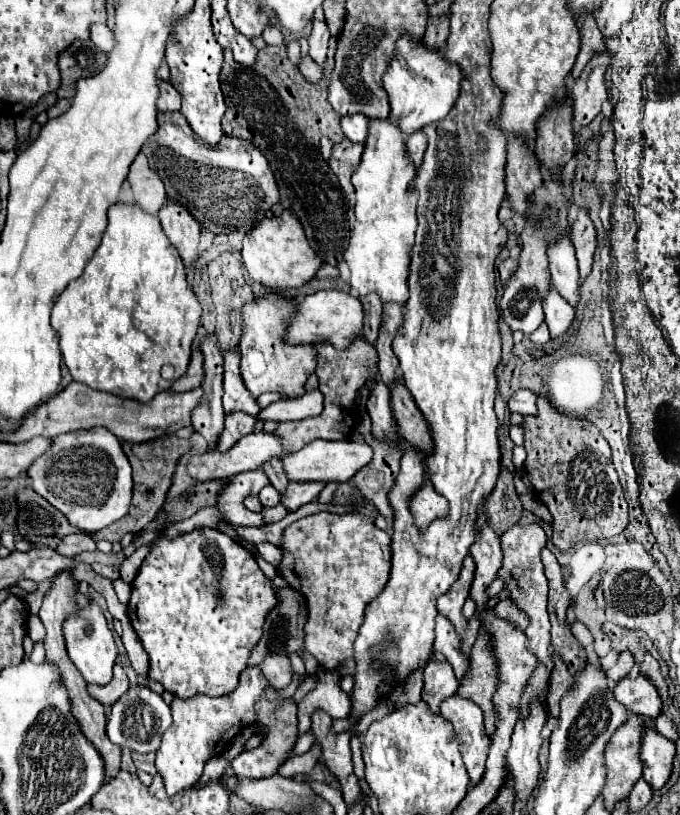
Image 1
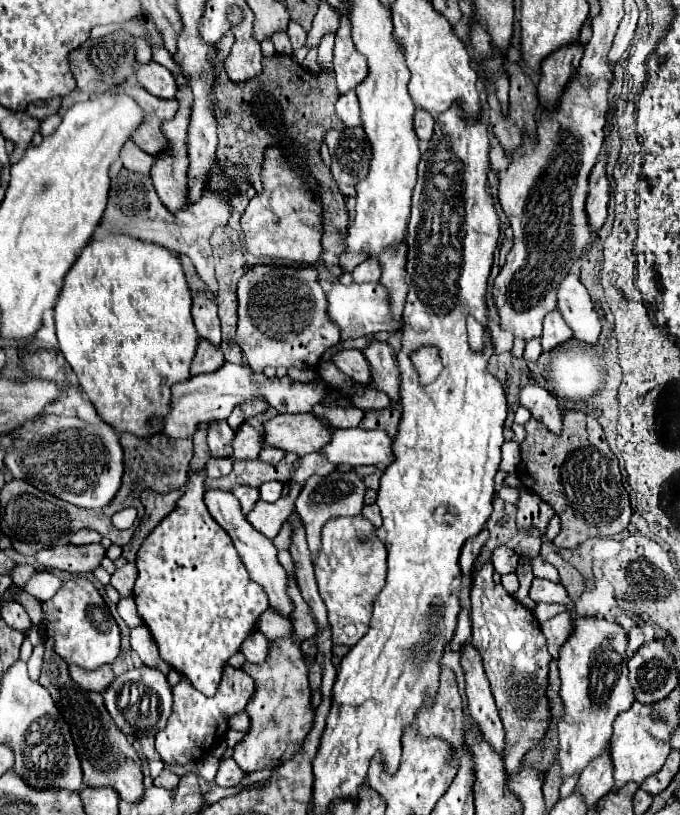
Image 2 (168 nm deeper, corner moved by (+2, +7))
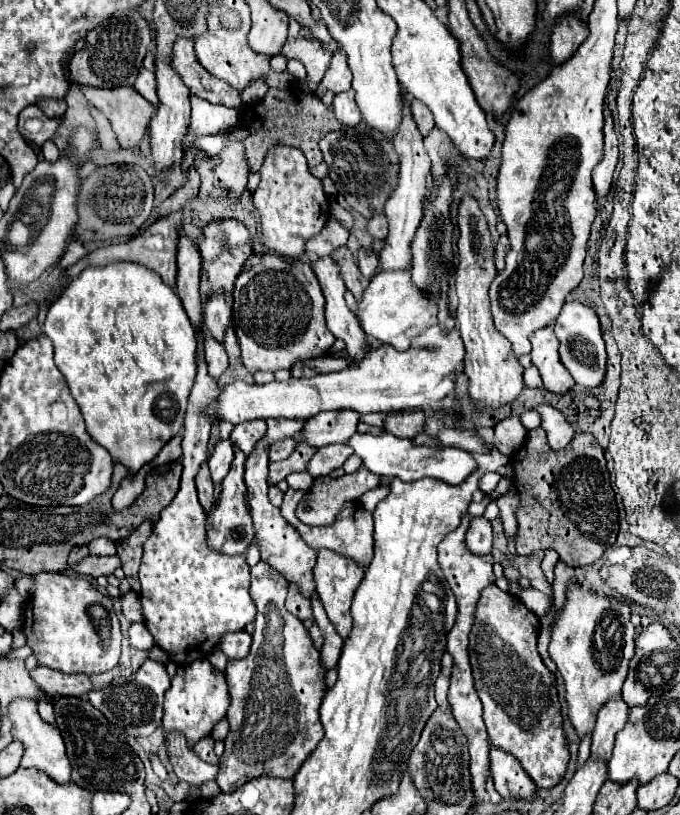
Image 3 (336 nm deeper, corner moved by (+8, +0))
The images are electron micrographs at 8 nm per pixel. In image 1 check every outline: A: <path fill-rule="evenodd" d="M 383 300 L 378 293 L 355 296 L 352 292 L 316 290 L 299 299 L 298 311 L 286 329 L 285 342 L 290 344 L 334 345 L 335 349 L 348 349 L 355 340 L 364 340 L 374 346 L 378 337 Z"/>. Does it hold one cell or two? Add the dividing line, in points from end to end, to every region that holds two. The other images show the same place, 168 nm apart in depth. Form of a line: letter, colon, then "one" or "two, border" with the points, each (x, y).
A: two, border (360, 296), (363, 305), (362, 330), (364, 337)

